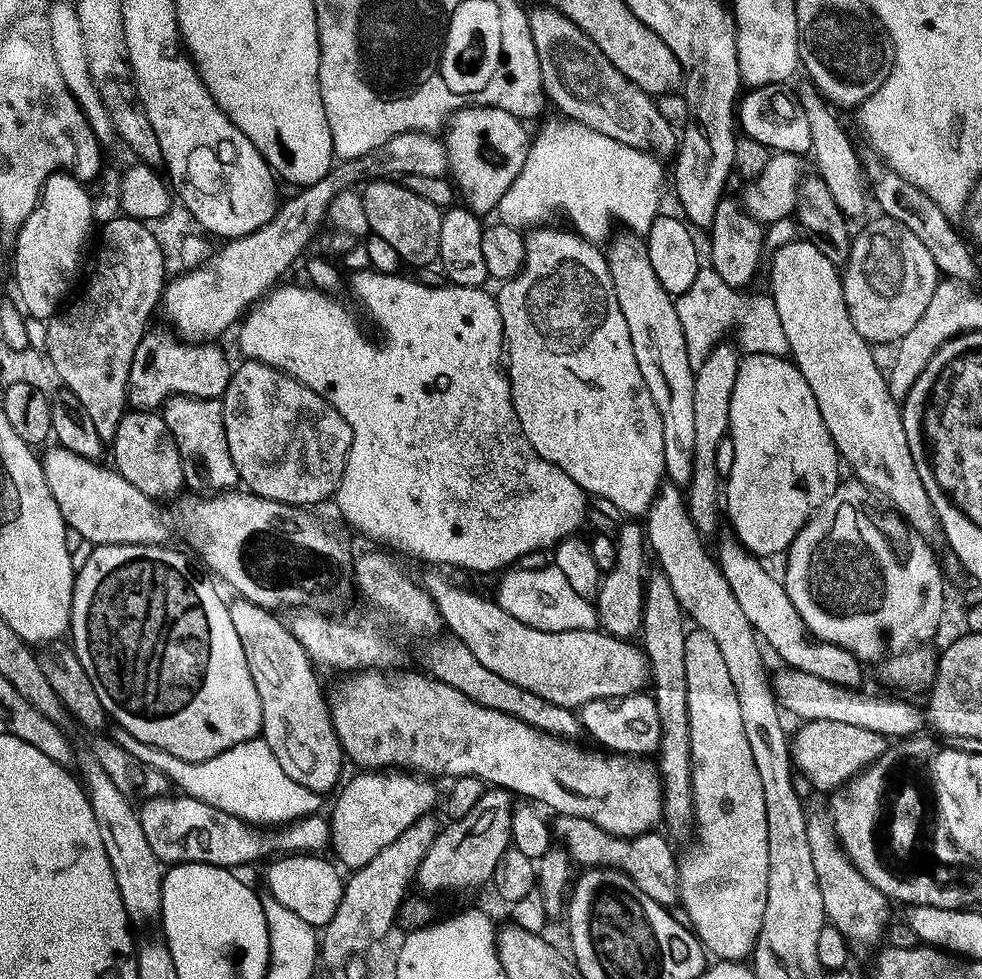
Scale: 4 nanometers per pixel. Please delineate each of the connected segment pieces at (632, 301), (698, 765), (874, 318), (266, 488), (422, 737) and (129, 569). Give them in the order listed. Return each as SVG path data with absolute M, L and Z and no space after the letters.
M627 230L621 233L617 233L606 248L611 281L630 330L639 370L662 419L665 477L676 485L686 486L693 474L695 369L687 356L675 301L652 268L645 239Z
M693 627L691 631L688 632L688 637L686 638L686 686L688 687L688 725L690 726L690 750L688 751L692 756L692 811L694 813L694 821L696 820L696 832L700 835L700 845L697 848L692 848L688 853L681 855L678 860L678 869L680 874L680 899L678 901L679 907L684 907L684 912L688 915L687 923L690 925L693 932L696 933L696 939L704 945L705 949L709 953L713 952L713 957L716 960L734 960L737 962L744 962L749 959L753 954L753 948L756 944L756 939L759 937L759 930L762 926L762 916L765 913L766 909L766 896L767 896L767 826L766 826L766 801L763 797L762 790L762 781L758 776L758 769L754 764L754 757L750 752L750 745L746 740L746 731L745 727L742 726L742 717L741 717L741 707L738 706L738 697L734 692L734 685L730 682L729 671L725 665L725 659L722 658L721 651L718 650L718 645L714 642L714 639L711 638L710 634L704 629Z
M881 215L879 219L870 221L860 233L857 231L853 235L848 260L842 265L844 297L846 310L850 310L850 322L854 322L854 330L858 330L858 334L862 334L862 338L873 346L891 345L911 335L914 322L918 322L918 318L926 314L926 306L930 306L930 298L934 298L938 283L936 263L934 258L930 258L930 250L922 246L921 240L913 232L906 230L902 222L885 215Z
M244 358L241 361L240 365L235 365L232 368L232 376L228 379L228 385L222 397L226 442L230 446L230 458L234 458L234 466L240 475L239 483L247 491L253 492L255 496L293 506L312 506L308 504L320 504L323 500L331 501L335 497L337 486L340 484L352 445L352 431L346 418L342 418L342 414L338 414L338 410L334 410L334 406L330 406L330 402L326 402L326 398L322 398L314 390L310 390L310 386L298 382L294 377L280 371L279 368L271 368L268 364L263 364L261 360L251 358Z
M359 670L345 675L342 680L336 684L333 692L327 693L328 710L332 713L332 725L340 739L340 745L344 747L344 755L349 761L352 760L360 770L411 770L416 774L423 774L428 778L437 778L445 772L448 778L458 776L478 776L485 785L504 788L507 792L515 794L528 802L535 802L545 809L553 808L553 813L560 814L565 811L564 808L564 788L609 788L612 791L613 800L604 800L600 804L600 812L604 817L599 817L598 823L602 830L606 830L615 836L637 836L643 832L651 832L657 827L656 824L664 816L664 785L660 776L660 769L651 759L641 758L640 756L631 756L629 754L609 754L604 750L595 750L591 752L588 748L579 748L576 740L566 740L563 736L551 736L549 732L538 730L518 718L510 718L510 714L502 714L498 710L492 710L466 698L454 686L446 686L441 680L434 680L427 674L419 676L416 672L396 672L393 676L387 676L384 670Z
M97 544L88 553L88 557L79 565L78 571L75 573L72 581L72 622L70 625L70 647L76 652L78 662L82 662L82 670L86 670L86 674L90 674L90 682L94 682L94 691L98 693L98 699L102 701L105 713L109 717L112 716L117 721L119 727L124 728L130 734L134 734L134 738L138 738L142 742L146 742L155 748L166 750L166 754L174 754L174 758L182 758L190 762L202 762L206 758L214 758L218 754L222 754L226 750L230 750L230 746L238 746L247 740L255 740L262 732L262 702L258 702L258 690L254 690L254 678L250 678L250 666L246 666L246 654L242 654L242 642L238 638L238 633L234 630L234 622L230 622L230 610L226 600L220 597L220 592L208 580L203 580L198 573L192 569L192 564L188 561L188 556L184 552L179 552L176 548L168 548L164 544Z

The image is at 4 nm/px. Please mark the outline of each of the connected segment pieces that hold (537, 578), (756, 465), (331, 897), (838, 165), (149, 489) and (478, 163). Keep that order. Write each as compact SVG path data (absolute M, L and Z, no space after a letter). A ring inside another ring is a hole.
M516 566L505 571L499 577L501 578L500 589L494 593L496 603L502 606L502 610L506 610L506 614L514 614L518 622L526 622L526 626L534 626L534 630L546 630L547 632L586 630L597 627L595 603L582 598L582 594L577 594L570 587L569 580L563 576L562 570L554 566L548 566L548 568L520 567L524 566Z
M753 352L745 355L738 366L738 378L734 378L734 394L730 398L730 422L728 423L728 436L734 446L734 462L731 470L726 474L726 520L732 523L731 535L739 540L746 552L751 552L757 558L776 556L787 553L794 542L794 538L802 530L808 517L824 503L829 494L841 483L840 468L842 461L836 450L836 443L832 440L830 430L826 430L826 422L822 422L822 414L818 410L818 402L814 398L814 390L806 386L806 378L797 370L791 359L770 354Z
M284 854L271 861L273 864L264 876L265 882L268 883L267 895L282 902L286 910L294 910L294 914L298 914L302 922L317 930L323 930L330 918L334 918L338 902L342 902L344 893L345 877L340 876L341 869L331 859L328 861L323 860L324 858L320 854Z
M804 82L798 91L800 105L806 110L806 118L810 121L812 131L811 159L816 159L815 168L818 174L826 182L830 189L830 194L834 197L834 202L838 202L838 210L849 218L860 216L870 208L870 180L866 175L866 168L860 165L860 156L856 153L856 148L852 145L852 140L848 137L848 132L844 129L842 121L836 117L837 109L821 95L820 89L811 82Z
M125 411L124 417L118 422L114 438L110 441L110 456L111 452L111 463L116 471L122 474L122 478L126 478L126 482L130 482L130 486L138 486L142 494L153 498L175 497L181 491L179 488L185 487L184 460L180 457L174 434L166 426L159 411Z
M469 106L461 108L447 121L446 143L448 145L448 164L451 179L456 179L460 192L464 195L463 203L472 212L477 214L495 213L498 205L502 202L502 194L510 190L514 178L522 170L522 166L528 157L528 145L530 132L524 129L525 121L519 116L510 114L501 108L486 108L483 106Z

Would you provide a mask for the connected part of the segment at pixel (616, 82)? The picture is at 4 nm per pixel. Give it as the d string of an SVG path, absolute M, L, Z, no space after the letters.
M541 6L528 12L530 34L534 38L541 60L544 88L547 95L561 108L569 120L598 130L614 142L634 146L657 157L671 157L678 147L678 132L671 122L660 113L660 105L648 93L642 91L622 70L615 68L594 46L594 42L574 22L555 12L553 8Z

